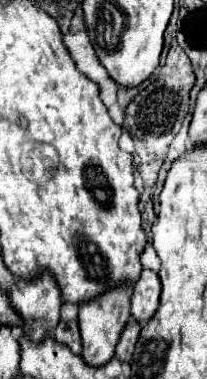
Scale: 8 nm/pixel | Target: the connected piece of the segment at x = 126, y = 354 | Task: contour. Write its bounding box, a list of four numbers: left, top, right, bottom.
[115,323,139,363]

